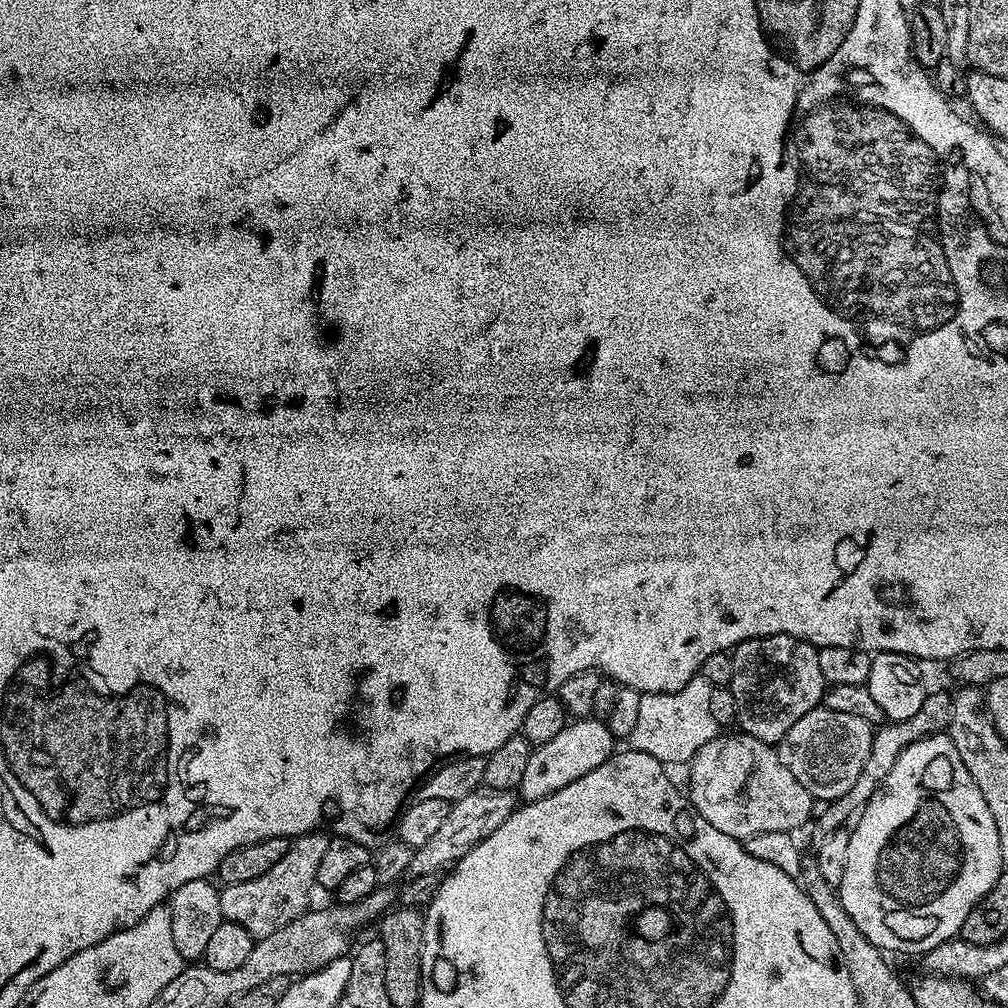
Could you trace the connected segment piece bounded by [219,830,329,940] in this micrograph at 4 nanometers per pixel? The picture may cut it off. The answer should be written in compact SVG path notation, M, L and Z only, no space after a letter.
M323 831L307 832L304 836L295 837L294 843L280 862L275 862L274 866L267 870L261 877L253 878L248 882L238 882L237 884L225 884L219 889L220 905L225 920L234 922L242 926L256 940L262 940L267 935L274 934L274 930L282 930L290 922L294 922L309 911L308 895L312 888L317 887L316 875L318 874L318 862L322 862L329 837Z

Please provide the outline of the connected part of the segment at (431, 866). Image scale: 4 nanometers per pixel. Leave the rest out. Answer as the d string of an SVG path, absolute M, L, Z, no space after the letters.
M477 790L467 794L451 805L442 826L431 835L430 840L413 851L408 872L412 876L418 876L447 869L467 852L474 850L478 842L494 834L494 830L498 830L498 826L502 826L502 822L506 822L506 818L510 818L510 814L516 811L517 807L517 797L508 790Z

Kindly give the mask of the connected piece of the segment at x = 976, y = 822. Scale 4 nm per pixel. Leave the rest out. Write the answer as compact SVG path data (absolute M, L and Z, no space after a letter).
M947 734L927 736L925 740L914 742L902 750L900 757L894 762L890 774L879 781L872 797L864 805L858 819L850 828L850 851L846 858L846 870L842 874L842 882L838 886L838 897L846 914L854 920L862 934L874 942L885 953L917 952L923 954L934 950L947 940L955 940L960 936L962 926L974 910L974 906L998 882L1000 873L1005 871L1006 862L1002 858L1002 846L998 842L998 826L994 826L994 817L990 814L990 806L986 806L986 798L982 798L982 790L974 786L974 778L970 778L970 770L962 766L962 758L958 758L958 750L954 750L954 742Z

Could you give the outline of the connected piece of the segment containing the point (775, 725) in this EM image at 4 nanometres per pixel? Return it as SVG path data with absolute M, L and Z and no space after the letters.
M759 636L753 640L743 640L731 649L734 662L734 678L730 685L736 703L735 723L745 736L758 738L764 744L779 745L780 740L810 710L821 707L826 691L822 669L818 667L818 651L805 640L795 640L793 636Z

